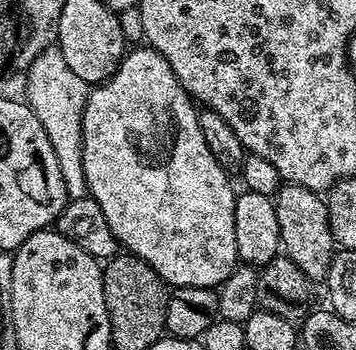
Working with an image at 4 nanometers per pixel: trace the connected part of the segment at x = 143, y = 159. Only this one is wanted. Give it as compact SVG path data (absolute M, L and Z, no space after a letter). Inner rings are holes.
M131 47L122 57L118 69L104 83L93 85L90 88L90 97L86 100L82 119L84 178L87 193L97 202L100 210L104 210L104 219L108 221L112 234L129 255L138 256L144 262L148 262L148 266L152 266L152 270L156 270L156 274L160 274L160 278L174 288L200 286L201 288L217 289L228 278L228 274L232 274L240 264L236 250L236 214L234 213L236 188L230 185L230 180L226 177L229 176L227 169L222 168L213 157L207 143L204 142L198 113L199 109L196 107L195 101L186 93L184 86L176 78L172 66L168 66L168 62L155 48Z

